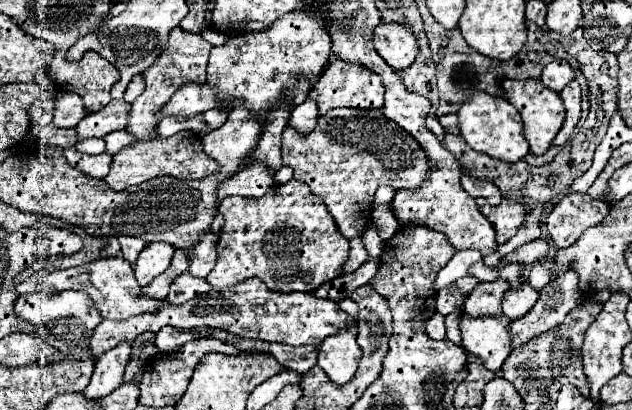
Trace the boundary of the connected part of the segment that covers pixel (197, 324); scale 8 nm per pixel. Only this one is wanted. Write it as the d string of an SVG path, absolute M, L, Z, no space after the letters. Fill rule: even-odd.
M249 278L247 282L229 286L225 290L209 290L207 294L201 294L179 306L167 300L159 302L155 314L139 314L127 320L103 320L91 338L89 352L93 356L99 356L111 350L113 346L117 346L119 342L131 344L137 336L145 332L159 332L163 326L177 326L181 330L211 326L249 340L285 342L289 346L305 346L305 344L319 346L323 338L335 334L347 324L349 324L349 316L337 306L337 302L321 300L313 294L303 294L303 292L289 292L289 294L271 292L265 286L265 282L261 282L259 278Z

